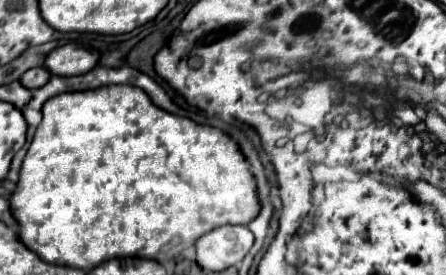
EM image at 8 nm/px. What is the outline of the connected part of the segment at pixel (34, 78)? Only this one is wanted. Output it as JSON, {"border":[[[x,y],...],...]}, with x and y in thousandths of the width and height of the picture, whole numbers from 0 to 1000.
{"border":[[[76,244],[76,251],[63,251],[49,280],[45,280],[45,302],[58,309],[63,324],[81,324],[81,316],[94,316],[103,309],[112,287],[112,258],[103,244]]]}

